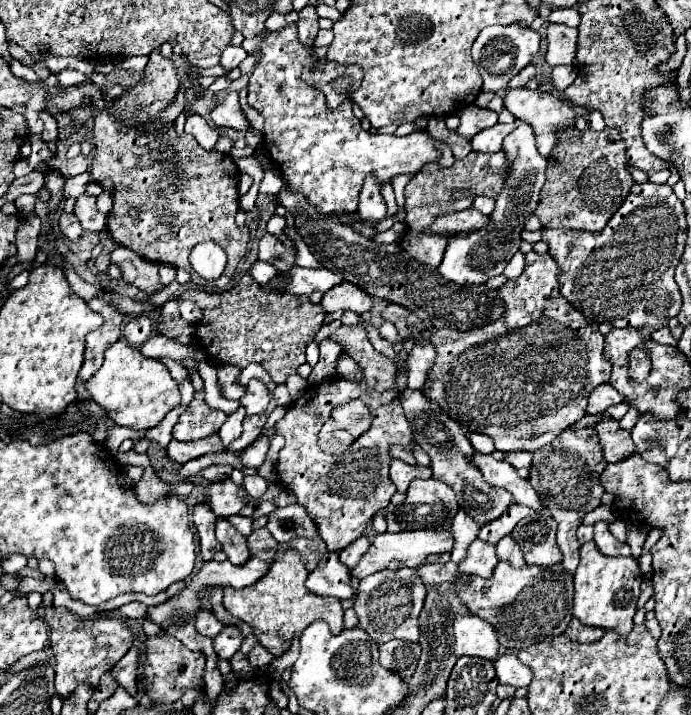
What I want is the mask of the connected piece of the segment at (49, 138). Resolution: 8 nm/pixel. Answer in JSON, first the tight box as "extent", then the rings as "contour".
{"extent":[43,113,59,153],"contour":[[[43,113],[43,123],[45,123],[45,129],[43,129],[43,139],[49,143],[49,149],[51,153],[57,151],[57,137],[59,137],[59,131],[57,131],[57,121],[49,115],[49,113]]]}

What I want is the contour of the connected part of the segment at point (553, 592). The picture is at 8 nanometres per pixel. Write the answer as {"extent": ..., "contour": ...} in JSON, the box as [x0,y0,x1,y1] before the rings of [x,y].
{"extent":[455,561,573,651],"contour":[[[499,561],[491,579],[459,575],[455,589],[473,615],[497,629],[503,649],[521,651],[547,637],[563,635],[573,619],[573,573],[567,573],[561,563],[551,567],[523,565],[515,569],[507,561]]]}

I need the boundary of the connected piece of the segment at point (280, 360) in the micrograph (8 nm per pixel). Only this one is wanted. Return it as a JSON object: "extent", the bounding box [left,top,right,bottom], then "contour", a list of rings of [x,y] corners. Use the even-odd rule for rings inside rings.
{"extent":[161,275,325,383],"contour":[[[243,275],[231,289],[221,293],[207,293],[203,289],[185,291],[179,299],[171,299],[161,307],[163,321],[179,317],[181,299],[191,299],[203,309],[203,319],[195,325],[195,339],[211,365],[233,363],[243,369],[249,363],[259,363],[265,367],[273,383],[285,383],[285,379],[305,363],[305,347],[325,319],[323,307],[313,305],[309,297],[291,297],[259,289],[251,275]]]}

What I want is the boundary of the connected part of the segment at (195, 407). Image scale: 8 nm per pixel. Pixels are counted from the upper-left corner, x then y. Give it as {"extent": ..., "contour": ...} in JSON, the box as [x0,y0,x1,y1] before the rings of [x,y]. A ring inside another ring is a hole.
{"extent":[173,391,227,441],"contour":[[[197,391],[189,409],[179,417],[173,437],[179,441],[203,439],[211,433],[217,433],[219,427],[227,421],[227,415],[219,409],[213,409],[205,403],[205,393]]]}

